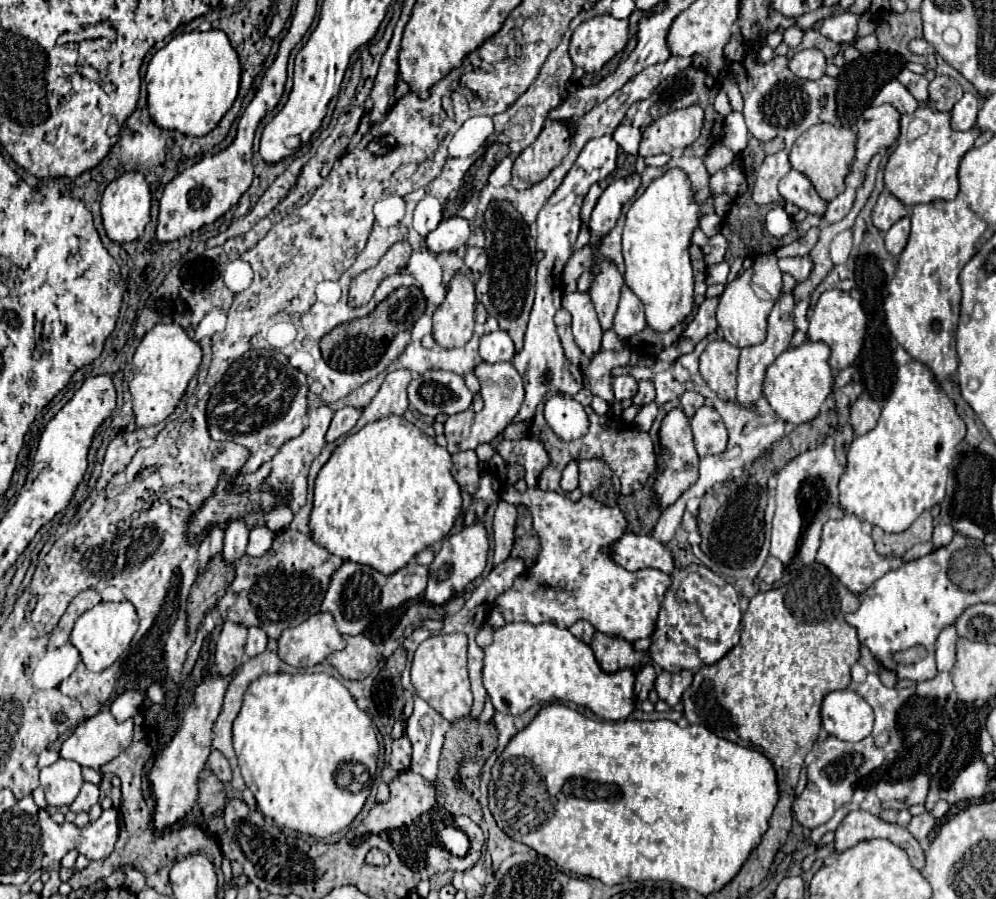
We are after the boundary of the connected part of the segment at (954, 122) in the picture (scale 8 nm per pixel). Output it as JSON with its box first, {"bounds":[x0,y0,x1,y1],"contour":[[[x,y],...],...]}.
{"bounds":[951,92,979,130],"contour":[[[965,92],[963,98],[951,110],[951,128],[953,130],[971,130],[979,112],[979,100],[975,94]]]}

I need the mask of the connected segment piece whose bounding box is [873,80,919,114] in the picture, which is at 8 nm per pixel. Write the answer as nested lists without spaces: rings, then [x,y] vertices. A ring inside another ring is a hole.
[[[891,80],[889,84],[885,84],[879,94],[873,100],[875,106],[879,104],[891,104],[895,106],[901,114],[911,114],[919,108],[919,102],[915,100],[915,96],[899,82],[899,80]]]

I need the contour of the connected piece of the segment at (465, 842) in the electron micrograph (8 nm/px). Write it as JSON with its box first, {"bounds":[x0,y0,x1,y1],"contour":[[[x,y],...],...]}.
{"bounds":[435,826,469,856],"contour":[[[445,826],[435,834],[435,842],[449,850],[453,856],[465,856],[469,850],[469,838],[463,830],[455,828],[455,826]]]}

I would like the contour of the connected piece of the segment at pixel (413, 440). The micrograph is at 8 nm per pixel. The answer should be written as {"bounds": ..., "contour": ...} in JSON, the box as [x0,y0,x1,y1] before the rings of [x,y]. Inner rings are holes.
{"bounds":[309,416,461,574],"contour":[[[387,416],[349,434],[333,450],[315,480],[315,502],[309,524],[313,540],[331,554],[391,574],[405,568],[421,550],[443,540],[459,514],[461,490],[451,476],[451,454],[403,416]]]}

